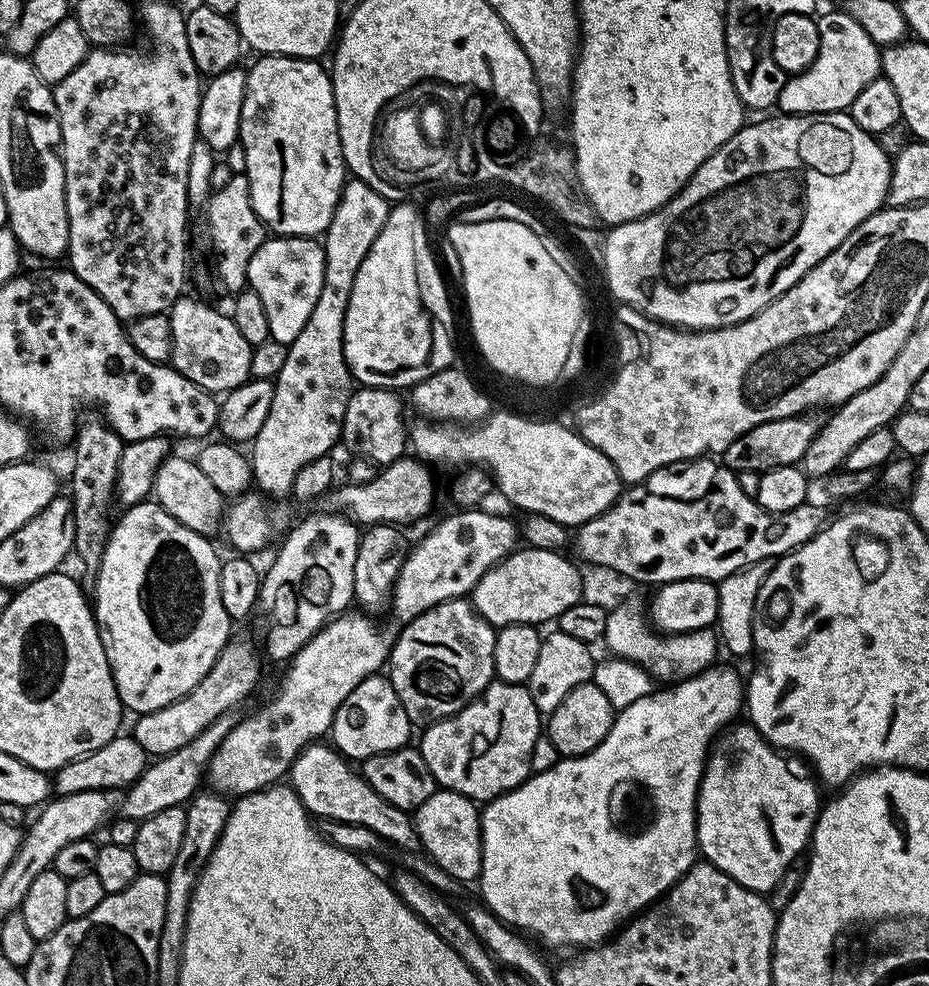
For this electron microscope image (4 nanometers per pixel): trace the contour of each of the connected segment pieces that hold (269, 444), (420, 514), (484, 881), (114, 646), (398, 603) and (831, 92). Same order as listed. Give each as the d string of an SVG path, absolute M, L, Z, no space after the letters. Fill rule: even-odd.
M349 179L338 198L334 218L330 218L330 226L322 237L326 262L322 291L318 293L318 302L314 302L314 311L306 326L302 326L302 334L288 345L286 362L274 381L270 414L266 414L262 430L250 441L255 487L269 497L287 497L294 478L298 478L298 470L314 462L314 458L329 455L331 448L341 443L342 422L354 391L352 371L344 353L346 306L350 302L350 290L354 290L354 278L358 278L358 266L366 262L374 238L378 238L382 226L386 226L390 211L386 197L384 192L374 190L366 182Z
M405 454L400 459L383 465L370 482L354 485L347 482L333 487L326 497L327 507L337 514L343 514L357 526L371 526L376 524L391 524L409 526L416 520L425 519L436 500L436 480L432 477L433 469L425 461L412 454Z
M713 666L699 672L696 676L691 676L688 680L681 680L673 683L671 686L664 686L659 690L653 690L648 696L642 697L630 706L619 709L615 713L612 729L606 734L606 738L602 741L593 752L587 752L584 756L574 756L571 758L561 758L559 762L550 770L538 772L529 775L520 787L515 788L512 792L503 792L500 796L495 796L493 800L487 801L483 805L480 814L480 874L478 877L478 885L480 884L480 896L484 907L489 908L499 920L503 920L505 924L519 930L521 933L527 934L529 937L535 938L541 945L545 944L548 948L572 948L571 950L587 950L593 946L599 946L609 939L625 922L632 919L633 916L644 911L649 904L655 904L668 889L672 888L683 876L686 870L690 870L692 865L697 863L698 849L696 847L696 795L700 789L700 779L704 773L704 761L708 759L708 753L721 732L725 731L737 719L736 715L741 715L742 705L746 700L746 684L740 676L732 668L720 668L721 666Z
M145 502L143 504L133 504L123 509L124 517L115 521L111 534L108 536L108 545L102 554L100 569L94 573L96 580L96 600L94 596L94 615L96 625L100 627L100 641L106 650L108 664L112 667L112 677L116 683L116 689L120 695L120 703L125 709L128 708L132 714L143 714L162 710L162 706L170 706L178 702L202 678L206 678L208 671L214 666L218 654L227 646L230 637L233 635L233 620L226 614L226 606L222 606L222 594L218 594L218 578L220 577L220 565L222 556L216 553L216 548L212 545L213 541L207 536L200 536L194 530L182 526L182 522L175 520L167 510L155 502Z
M479 507L453 511L453 516L438 524L433 523L428 533L411 545L390 599L390 609L400 619L401 625L408 624L434 606L445 604L447 600L467 597L478 586L482 574L501 564L517 547L517 521L480 511Z
M847 10L828 12L816 21L820 45L813 64L804 72L789 75L782 86L778 108L790 116L809 116L815 112L842 112L851 109L854 98L870 86L880 75L881 45L875 44L850 18Z

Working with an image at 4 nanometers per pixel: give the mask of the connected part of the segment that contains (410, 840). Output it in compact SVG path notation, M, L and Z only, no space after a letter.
M309 744L292 764L290 786L304 803L304 809L316 818L357 824L372 830L397 849L419 849L420 835L416 833L413 817L386 802L386 798L382 798L382 794L378 794L378 790L374 790L357 769L355 772L352 769L355 767L335 747L325 744Z

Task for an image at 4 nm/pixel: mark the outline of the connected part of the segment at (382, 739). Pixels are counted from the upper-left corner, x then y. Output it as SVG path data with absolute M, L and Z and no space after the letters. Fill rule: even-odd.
M377 674L366 677L338 706L338 714L332 723L330 740L349 761L363 762L369 756L392 752L395 748L409 743L408 728L410 721L398 694L387 675ZM333 740L333 741L332 741ZM357 760L357 761L356 761Z

